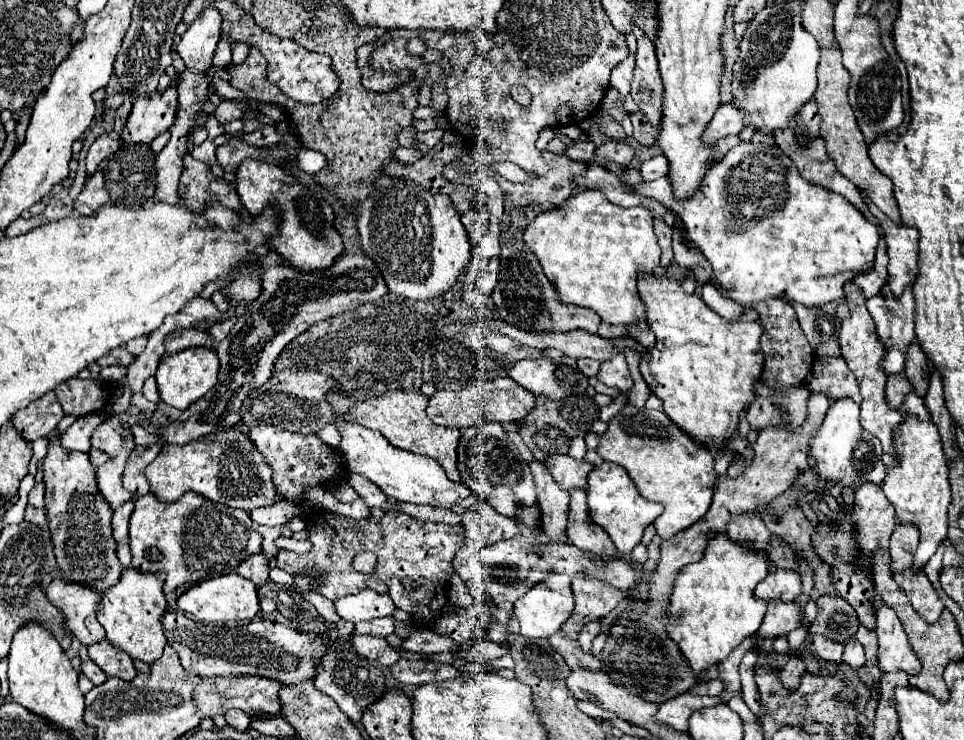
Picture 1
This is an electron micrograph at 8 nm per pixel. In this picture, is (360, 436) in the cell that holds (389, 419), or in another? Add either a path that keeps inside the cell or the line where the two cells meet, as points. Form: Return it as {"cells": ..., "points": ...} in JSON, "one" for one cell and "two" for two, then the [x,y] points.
{"cells":"two","points":[[354,399],[355,407],[347,414],[349,420],[354,420],[356,423],[364,425],[364,427],[379,431],[398,449],[435,459],[447,475]]}

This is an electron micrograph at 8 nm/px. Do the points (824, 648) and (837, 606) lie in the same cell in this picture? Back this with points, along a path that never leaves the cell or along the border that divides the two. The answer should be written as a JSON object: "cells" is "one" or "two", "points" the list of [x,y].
{"cells":"two","points":[[809,635],[820,634],[826,637],[826,639],[830,639],[830,641],[845,644]]}

